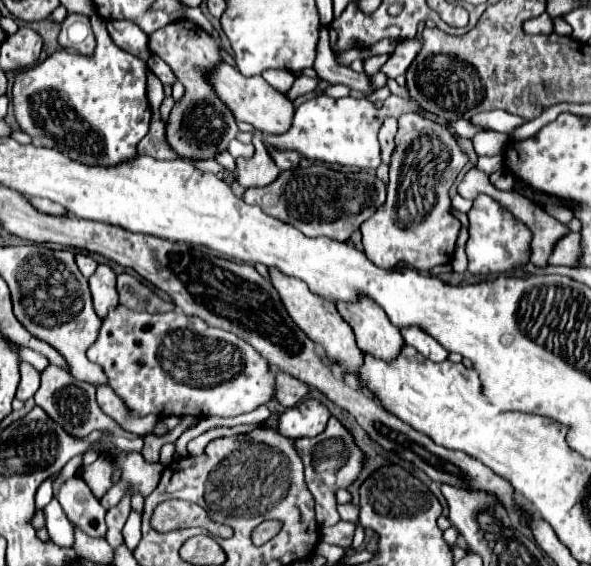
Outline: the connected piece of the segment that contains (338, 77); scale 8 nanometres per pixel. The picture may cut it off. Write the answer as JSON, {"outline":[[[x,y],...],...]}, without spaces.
{"outline":[[[320,26],[320,38],[318,38],[318,56],[314,62],[314,70],[320,78],[332,82],[332,84],[346,84],[354,90],[360,90],[364,94],[370,94],[370,82],[366,74],[354,72],[350,66],[342,66],[334,60],[334,54],[330,48],[326,48],[328,42],[328,26]]]}

